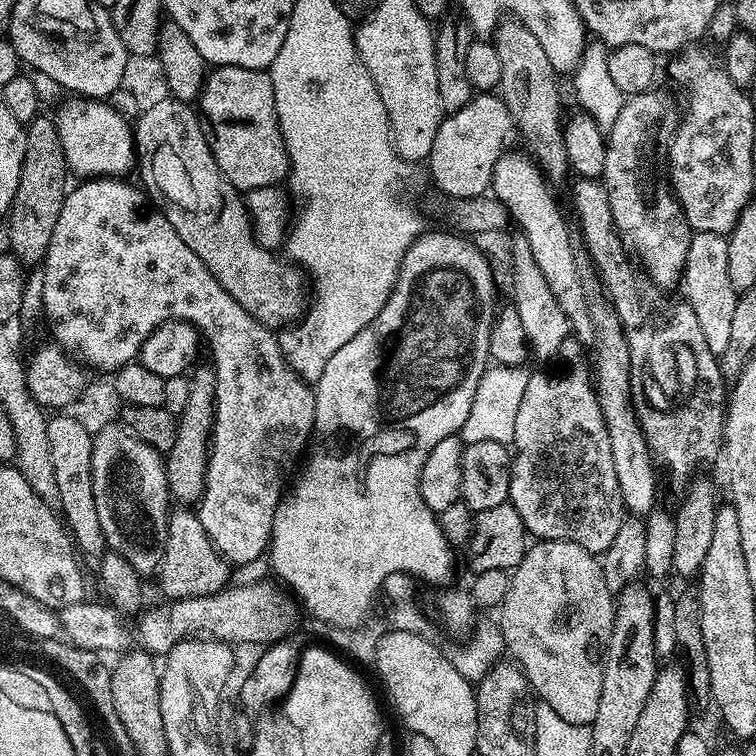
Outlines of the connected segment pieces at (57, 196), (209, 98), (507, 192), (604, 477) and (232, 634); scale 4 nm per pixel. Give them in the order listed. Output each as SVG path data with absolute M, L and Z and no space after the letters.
M51 115L35 116L26 125L24 133L26 154L22 158L22 174L18 178L16 197L12 199L12 207L6 217L7 247L13 256L20 259L21 264L31 266L39 265L48 253L54 222L58 222L58 214L62 214L62 202L70 188L70 173L66 154L62 154L62 142L58 138L56 121Z
M242 66L213 67L198 97L198 112L222 174L241 193L287 181L288 151L280 133L274 86L267 71L246 70Z
M509 150L494 166L490 185L493 197L500 200L508 211L511 223L526 236L530 254L542 272L546 286L562 308L569 320L571 335L582 343L591 345L596 339L594 322L590 318L589 293L584 293L584 284L580 281L580 272L576 269L576 252L572 249L572 236L568 233L568 224L552 197L549 181L540 170L539 163L527 151Z
M572 368L565 376L540 376L529 375L526 382L526 391L522 393L522 403L518 406L518 415L514 418L514 438L511 442L514 449L512 458L512 473L510 474L510 494L508 503L518 510L518 518L522 518L524 529L529 537L536 540L569 540L578 546L582 546L586 551L593 554L603 554L614 542L618 534L618 529L622 527L622 522L626 518L626 509L622 502L622 490L618 490L618 473L614 470L614 454L610 451L610 434L606 430L606 422L602 414L600 399L596 397L593 377L584 368Z
M265 578L257 584L229 586L212 596L164 602L161 608L152 608L139 617L139 647L153 654L166 654L179 640L189 638L223 640L225 644L233 646L273 644L295 629L292 627L296 624L296 612L284 601L284 595L286 596L285 589L279 583Z

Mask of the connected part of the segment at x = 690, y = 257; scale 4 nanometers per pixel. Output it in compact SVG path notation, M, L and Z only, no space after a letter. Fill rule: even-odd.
M709 232L693 235L690 250L686 250L686 266L682 277L683 299L698 320L699 339L717 358L730 346L730 329L734 323L734 306L738 293L730 286L728 272L728 238Z

